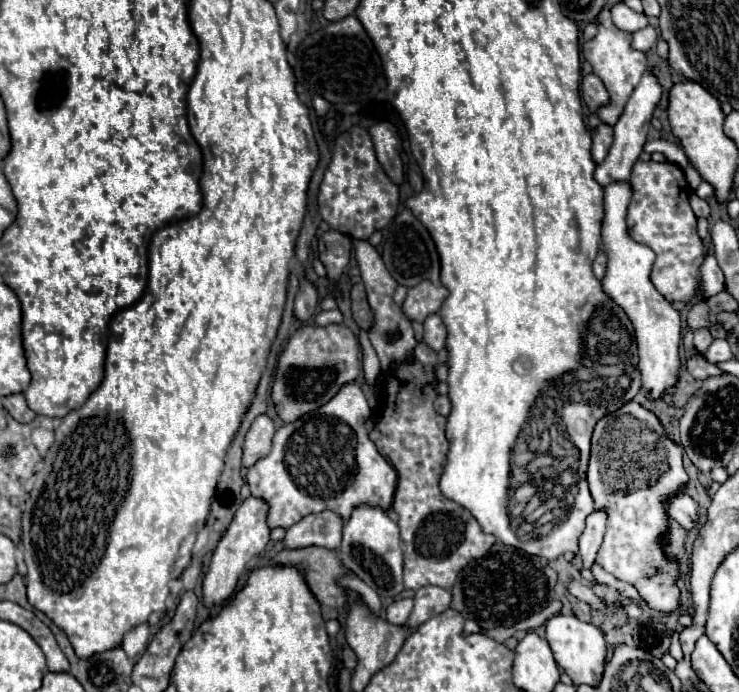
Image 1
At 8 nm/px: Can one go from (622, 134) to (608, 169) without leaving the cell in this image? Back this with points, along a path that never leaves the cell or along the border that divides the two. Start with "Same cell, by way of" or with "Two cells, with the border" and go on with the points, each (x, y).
Same cell, by way of (618, 152)

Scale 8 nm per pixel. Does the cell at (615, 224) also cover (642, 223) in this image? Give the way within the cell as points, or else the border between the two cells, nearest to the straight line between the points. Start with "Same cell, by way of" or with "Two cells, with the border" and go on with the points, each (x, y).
Two cells, with the border (629, 181), (632, 199), (630, 199), (626, 215), (628, 233), (635, 242), (649, 246), (655, 253), (656, 258), (650, 277)

